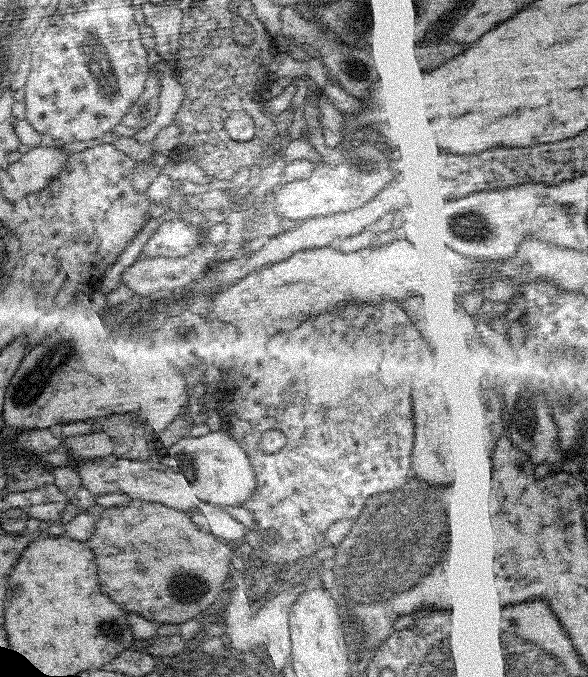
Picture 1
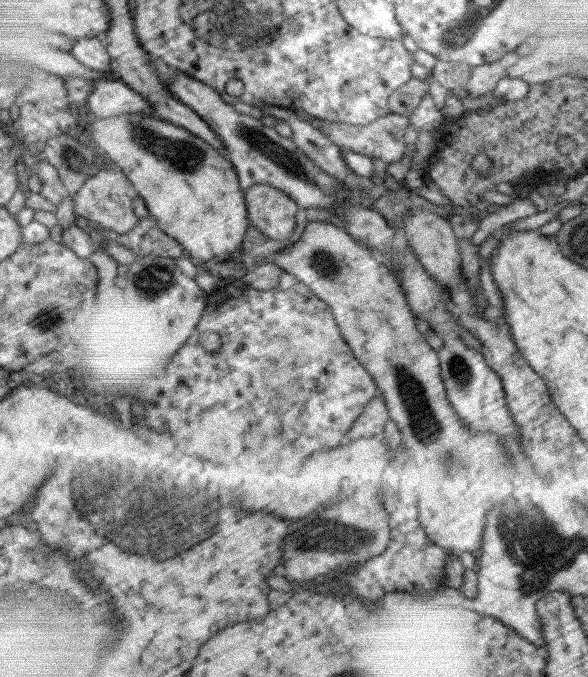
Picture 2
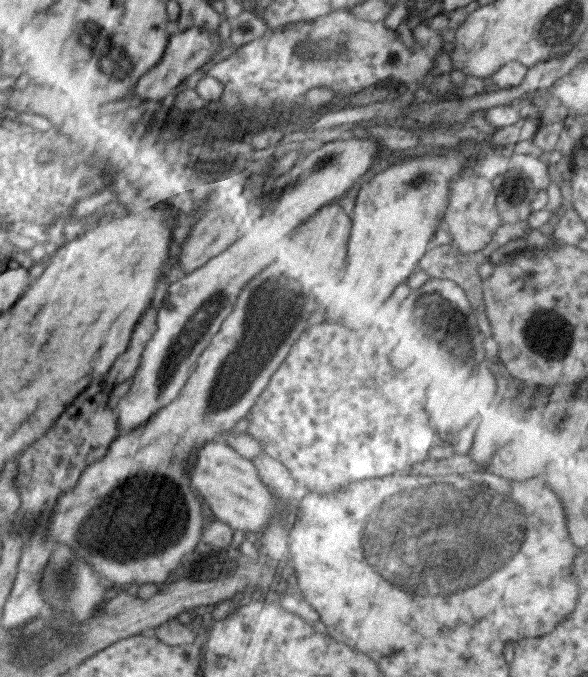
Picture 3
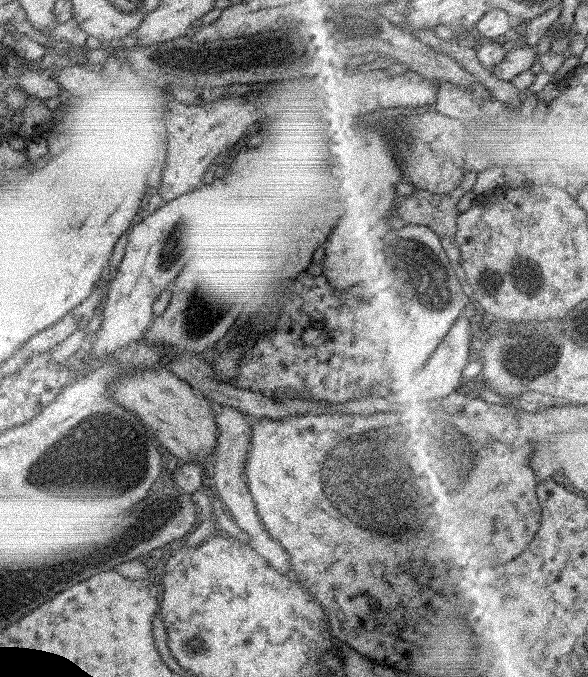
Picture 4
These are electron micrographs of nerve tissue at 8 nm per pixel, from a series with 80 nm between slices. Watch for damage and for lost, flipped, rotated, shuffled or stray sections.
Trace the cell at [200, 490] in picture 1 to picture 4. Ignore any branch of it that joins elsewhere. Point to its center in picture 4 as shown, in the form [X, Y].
[416, 300]

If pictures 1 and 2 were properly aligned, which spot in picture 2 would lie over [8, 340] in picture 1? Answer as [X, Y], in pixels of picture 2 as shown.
[175, 96]

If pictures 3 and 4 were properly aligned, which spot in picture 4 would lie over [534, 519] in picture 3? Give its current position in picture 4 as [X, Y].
[493, 444]

